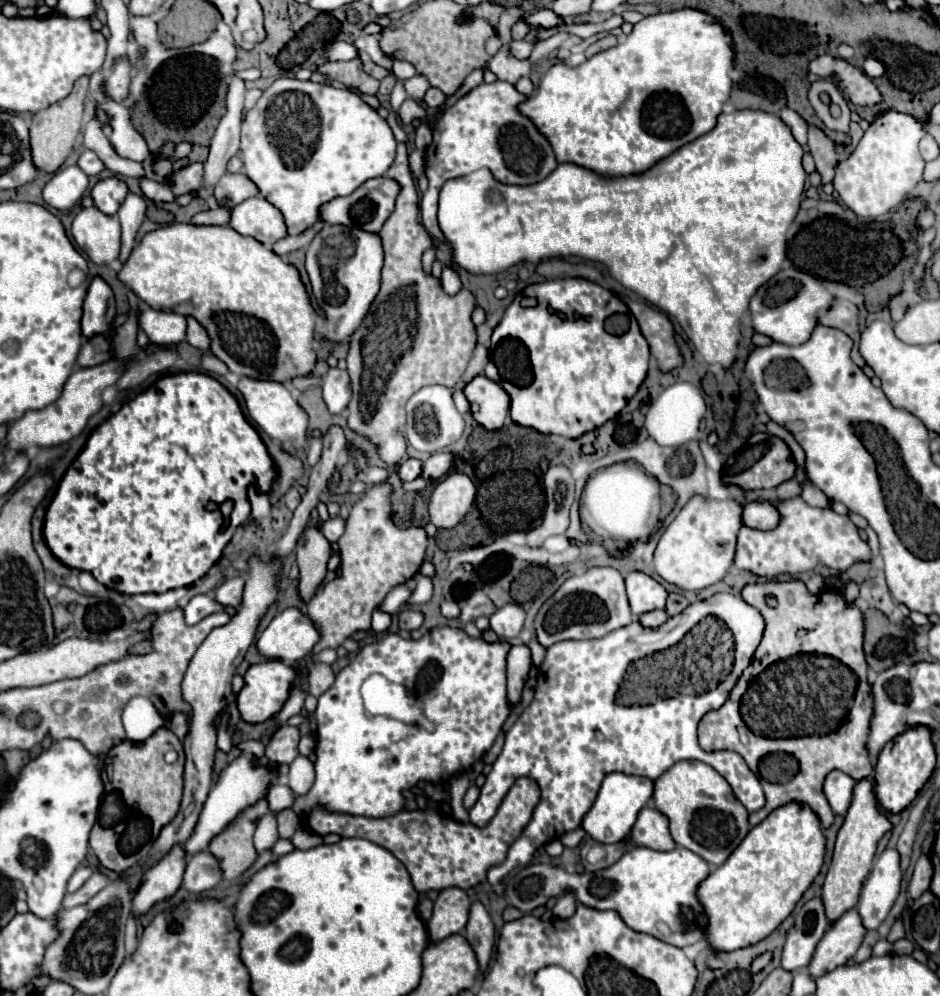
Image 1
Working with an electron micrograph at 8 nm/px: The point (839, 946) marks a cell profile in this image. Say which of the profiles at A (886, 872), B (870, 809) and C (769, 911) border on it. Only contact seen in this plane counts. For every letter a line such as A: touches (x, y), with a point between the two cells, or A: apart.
A: touches (861, 919)
B: touches (842, 914)
C: apart

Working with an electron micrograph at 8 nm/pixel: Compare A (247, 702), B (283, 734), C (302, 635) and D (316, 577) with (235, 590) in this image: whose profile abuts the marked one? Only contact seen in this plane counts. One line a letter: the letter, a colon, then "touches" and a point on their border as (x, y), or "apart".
A: apart
B: apart
C: apart
D: apart

